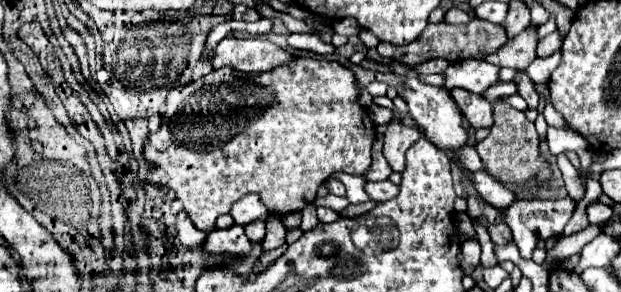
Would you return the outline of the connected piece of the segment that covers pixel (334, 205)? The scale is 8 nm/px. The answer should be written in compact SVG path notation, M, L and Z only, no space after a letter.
M328 194L325 197L317 197L314 201L316 207L328 207L336 212L345 209L350 203L346 197L338 197Z

